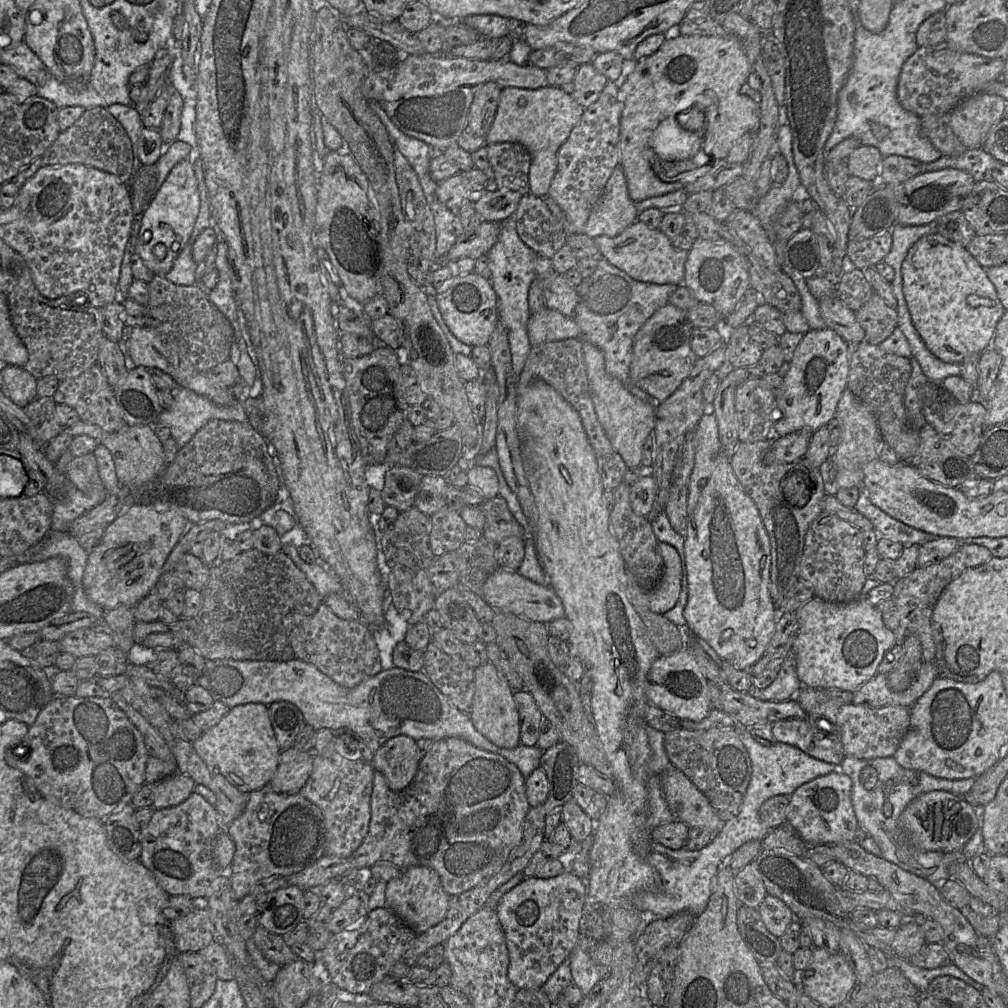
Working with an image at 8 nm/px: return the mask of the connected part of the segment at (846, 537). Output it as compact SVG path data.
M823 510L810 525L800 564L800 579L812 585L815 596L828 602L849 602L861 596L867 580L862 530Z

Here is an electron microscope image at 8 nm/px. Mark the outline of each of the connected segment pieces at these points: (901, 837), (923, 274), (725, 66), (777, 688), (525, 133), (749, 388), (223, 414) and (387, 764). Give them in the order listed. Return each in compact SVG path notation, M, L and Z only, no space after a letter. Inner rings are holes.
M845 756L844 759L841 762L843 773L848 775L852 779L852 805L854 808L854 812L858 821L858 826L867 831L868 836L873 837L877 845L880 847L881 850L881 857L888 860L889 862L894 863L895 865L898 865L903 870L911 872L921 878L926 879L928 882L935 885L939 890L944 885L944 883L949 880L950 874L949 874L949 866L954 861L967 861L965 856L962 853L962 850L955 851L955 852L949 852L949 853L943 853L939 851L925 851L921 850L918 847L916 847L908 838L907 834L902 830L902 828L899 825L899 817L901 813L904 811L906 806L917 796L923 793L927 793L934 790L942 790L947 791L952 794L955 794L957 796L963 796L965 793L970 792L972 786L974 785L976 781L976 777L966 778L966 779L945 779L945 778L939 778L932 776L926 772L919 771L919 782L916 785L911 785L911 783L908 784L895 784L894 787L892 786L891 789L888 792L888 795L882 795L880 793L880 789L872 789L867 790L864 788L862 782L861 782L861 772L862 770L868 766L868 759L859 759L852 756Z
M938 232L925 235L909 249L901 273L912 322L936 357L962 364L967 355L982 353L991 346L1005 309L986 269L965 247Z
M680 35L672 39L666 39L664 43L659 47L659 49L652 55L642 58L636 62L628 62L629 69L626 71L625 75L619 82L619 88L620 92L622 95L622 102L623 102L623 109L622 109L622 114L621 114L621 121L620 121L620 165L623 168L626 181L627 181L627 186L628 186L628 192L631 200L633 202L640 202L643 201L647 198L655 197L655 196L661 196L664 194L667 194L669 192L677 191L679 189L684 189L685 185L691 182L694 182L697 178L700 176L703 176L706 174L708 171L710 171L713 167L717 165L717 163L721 160L724 160L730 150L733 148L733 146L747 133L751 133L755 130L758 121L759 121L759 110L748 110L748 105L752 105L752 98L741 92L741 89L743 85L745 84L749 74L750 74L750 67L749 67L749 61L748 57L745 53L744 46L743 46L743 41L738 38L735 35L728 35L728 36L713 36L713 35L708 35L708 36L701 36L701 35L691 35L691 36L684 36ZM693 107L697 107L703 112L703 121L704 121L704 127L701 127L699 130L699 133L684 133L682 130L679 129L678 124L681 122L684 122L683 119L688 119L688 118L698 118L698 117L687 117L687 111L692 109ZM661 167L665 167L667 171L671 170L671 172L665 172L663 174L663 171L661 170Z
M790 652L772 684L762 690L751 690L750 693L761 700L783 701L795 699L802 686L796 672L795 655Z
M558 86L538 89L503 88L495 119L487 135L487 144L512 142L524 146L532 158L529 171L530 193L546 197L557 170L558 151L584 111L585 108Z
M764 378L749 379L736 388L735 411L741 442L773 439L774 425L783 415Z
M175 386L171 392L174 401L169 408L161 411L157 422L170 428L171 437L179 448L184 447L197 431L213 419L249 422L248 414L238 400L221 406L181 386Z
M399 735L375 751L371 764L384 776L392 791L401 791L413 781L420 760L416 741Z

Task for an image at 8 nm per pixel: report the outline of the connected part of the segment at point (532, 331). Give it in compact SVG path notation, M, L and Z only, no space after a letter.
M547 307L531 314L527 331L532 347L550 341L581 337L580 328L572 317Z

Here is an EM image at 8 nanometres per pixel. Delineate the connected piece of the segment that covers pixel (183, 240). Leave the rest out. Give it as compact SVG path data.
M193 157L179 162L152 198L139 229L135 252L155 275L165 277L188 242L199 214L200 194Z

